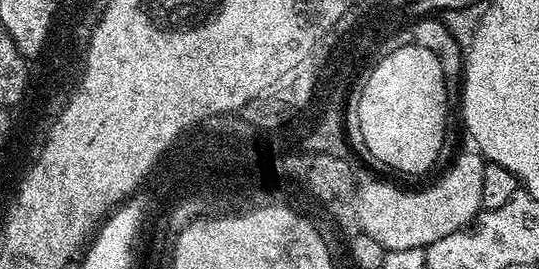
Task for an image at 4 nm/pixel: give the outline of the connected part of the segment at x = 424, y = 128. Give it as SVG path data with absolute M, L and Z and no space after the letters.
M419 45L404 46L383 56L370 73L357 99L357 127L366 149L379 162L413 175L436 161L445 143L445 110L451 101L445 92L439 57Z

